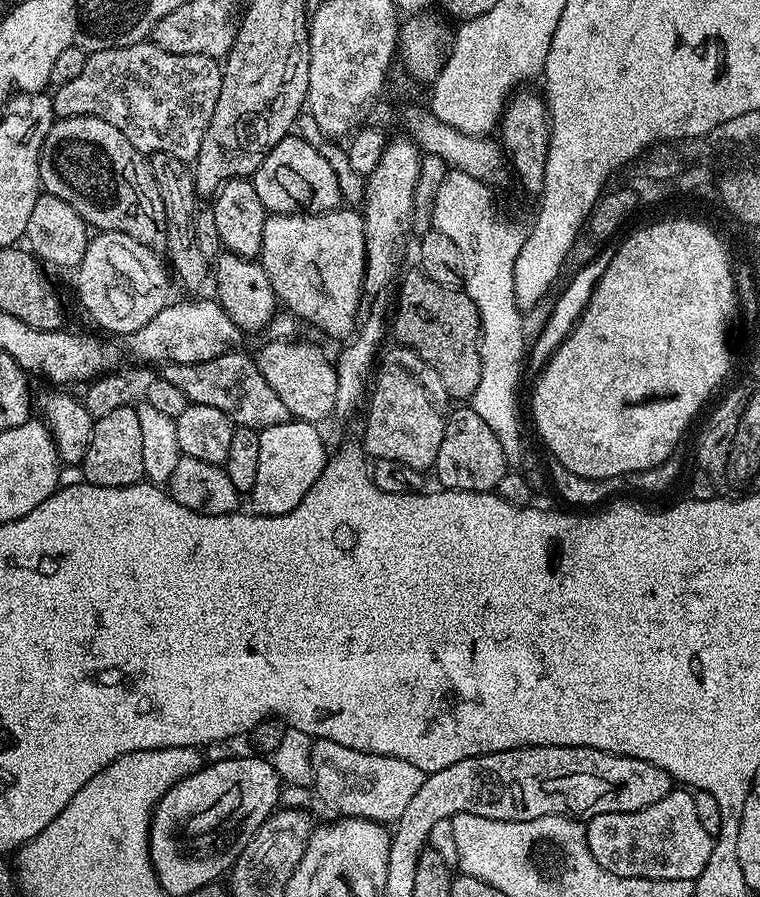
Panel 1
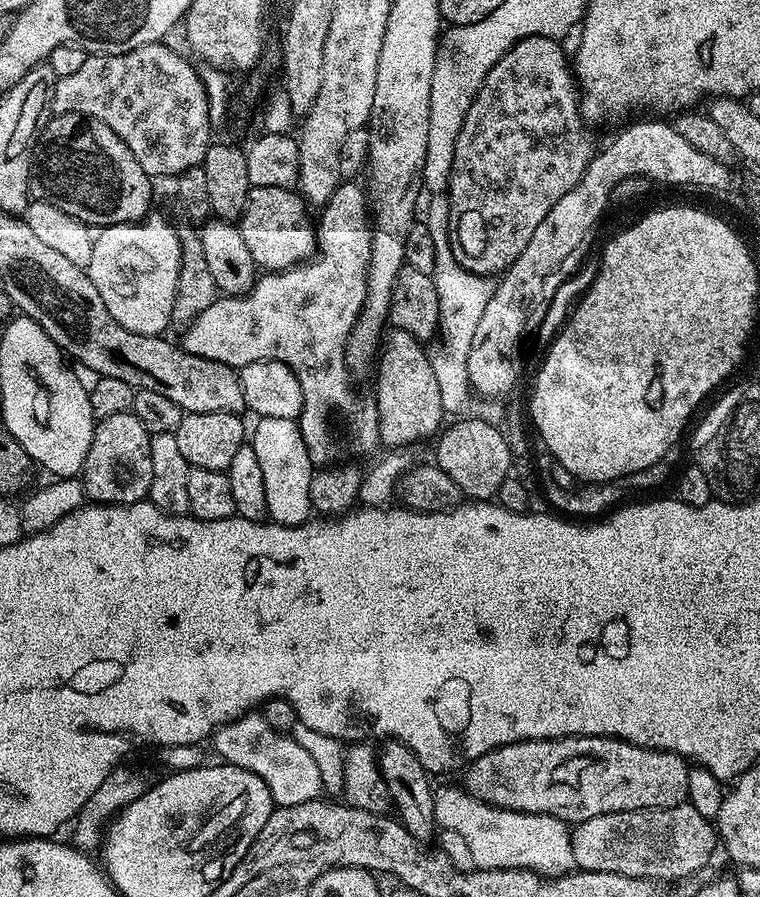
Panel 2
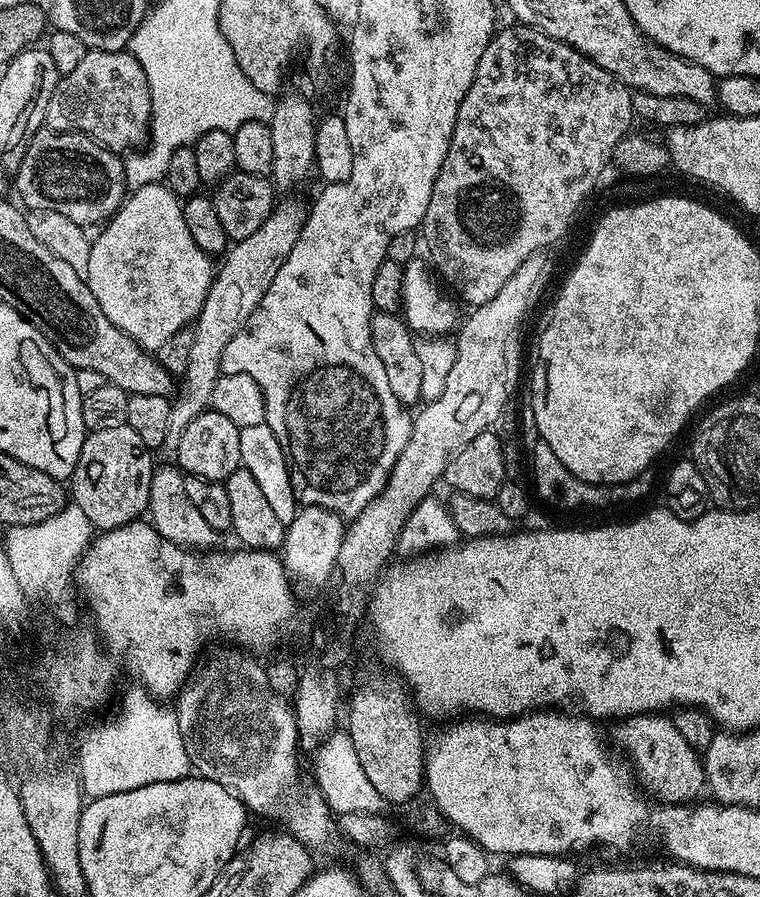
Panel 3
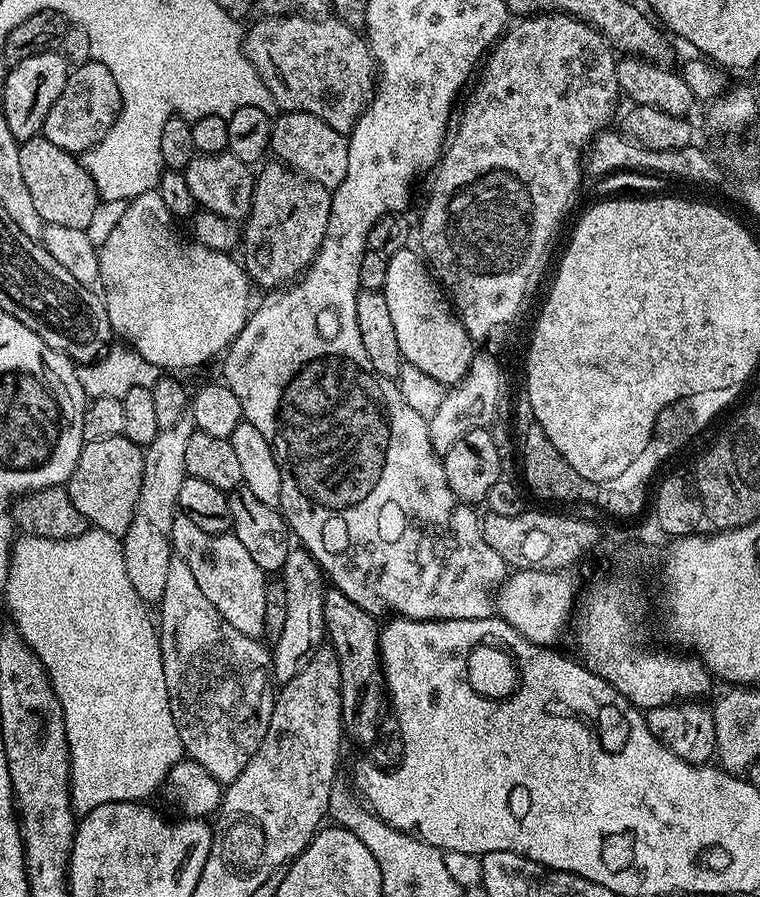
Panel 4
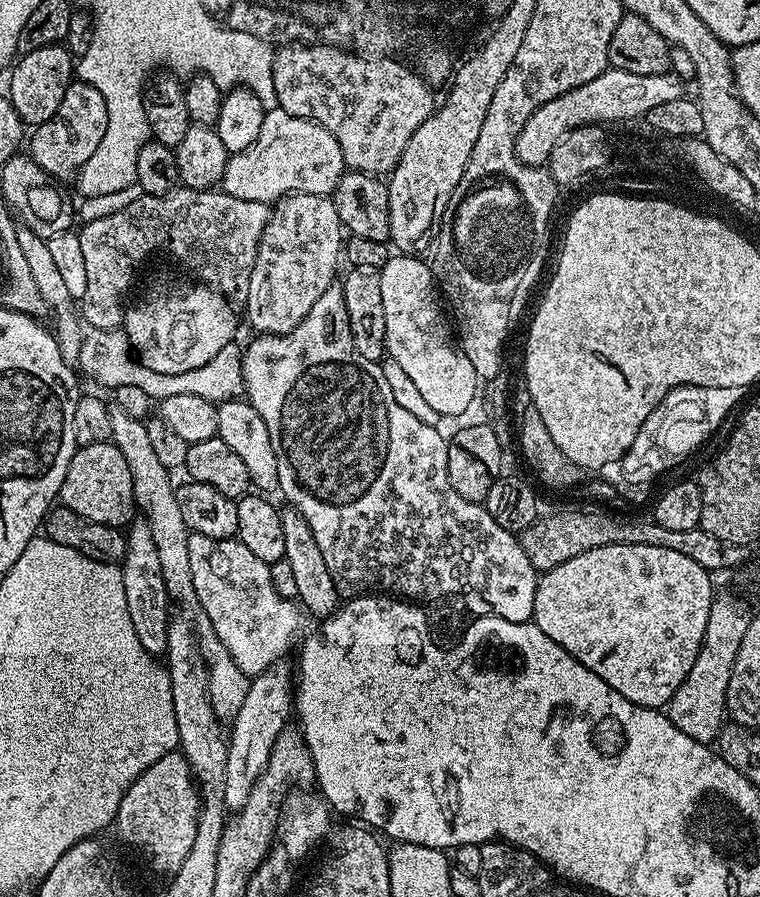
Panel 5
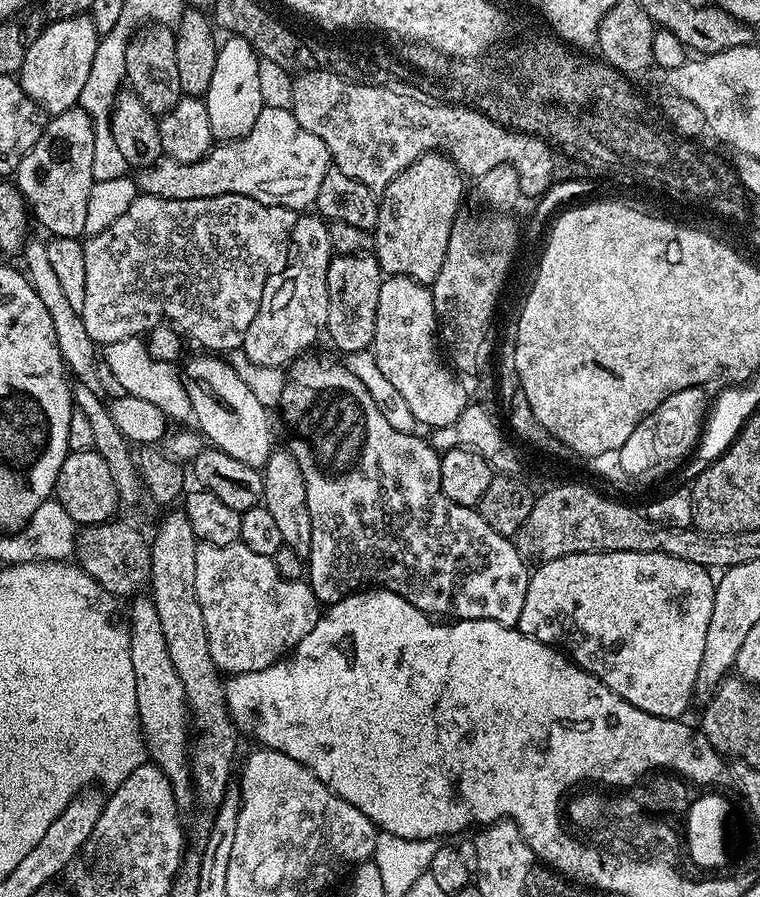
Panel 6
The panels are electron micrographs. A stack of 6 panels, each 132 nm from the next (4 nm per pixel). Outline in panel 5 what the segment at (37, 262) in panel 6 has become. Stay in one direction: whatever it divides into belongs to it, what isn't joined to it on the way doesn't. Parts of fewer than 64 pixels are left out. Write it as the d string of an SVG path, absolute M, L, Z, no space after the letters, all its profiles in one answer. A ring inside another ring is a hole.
M112 406L110 407L110 430L112 431L111 443L116 444L118 450L122 450L122 458L126 458L126 464L130 466L130 478L134 482L136 507L142 513L143 519L154 534L154 544L158 546L158 558L162 561L162 578L166 582L166 590L169 597L173 601L181 600L184 604L195 605L196 591L194 590L194 582L190 574L190 542L188 541L190 533L178 506L176 488L174 483L172 484L171 478L168 477L171 476L170 470L166 466L162 466L162 462L158 462L158 457L150 443L147 423L143 419L131 417L126 410Z

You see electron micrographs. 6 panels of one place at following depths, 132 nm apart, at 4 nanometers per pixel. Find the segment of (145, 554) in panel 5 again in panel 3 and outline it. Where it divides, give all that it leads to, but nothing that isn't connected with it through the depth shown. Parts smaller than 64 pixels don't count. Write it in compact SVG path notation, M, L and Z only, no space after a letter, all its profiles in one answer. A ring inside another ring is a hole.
M283 204L273 211L272 215L254 234L235 241L227 249L223 257L224 265L219 265L218 273L212 281L212 286L206 296L206 302L199 316L194 321L192 345L190 346L190 362L186 366L182 383L184 396L171 401L169 432L163 447L174 450L178 446L180 435L198 414L202 414L211 405L214 394L214 382L222 374L224 351L234 334L246 326L250 314L258 310L262 298L266 298L266 290L270 290L270 282L282 270L282 262L290 258L290 250L298 242L300 232L304 229L306 219L305 205Z

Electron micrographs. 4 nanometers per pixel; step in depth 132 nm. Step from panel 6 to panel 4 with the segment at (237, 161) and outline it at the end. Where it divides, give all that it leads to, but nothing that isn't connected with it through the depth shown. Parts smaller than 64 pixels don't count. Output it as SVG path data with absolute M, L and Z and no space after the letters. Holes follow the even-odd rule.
M284 112L272 125L271 151L275 159L302 173L306 178L335 190L348 173L348 138L322 118L305 112Z

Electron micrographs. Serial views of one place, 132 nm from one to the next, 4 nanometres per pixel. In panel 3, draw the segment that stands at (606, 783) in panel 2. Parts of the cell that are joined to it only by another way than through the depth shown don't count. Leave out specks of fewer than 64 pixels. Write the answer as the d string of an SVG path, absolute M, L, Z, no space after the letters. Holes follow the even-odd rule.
M664 714L625 716L619 722L613 723L611 728L612 736L616 739L616 744L621 748L619 751L630 761L639 787L643 789L649 797L657 796L657 798L660 799L657 801L659 801L661 805L690 804L701 799L700 791L703 793L706 788L704 762L701 753L696 752L694 746L690 746L690 742L686 742L686 738L682 734L678 734L678 726L674 726L671 718Z

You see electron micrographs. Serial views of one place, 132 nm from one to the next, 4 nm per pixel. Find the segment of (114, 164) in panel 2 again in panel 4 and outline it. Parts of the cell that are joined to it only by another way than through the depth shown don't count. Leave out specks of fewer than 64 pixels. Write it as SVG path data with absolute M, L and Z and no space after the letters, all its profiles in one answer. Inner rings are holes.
M37 134L20 144L18 162L22 162L22 178L30 190L30 199L45 224L70 226L73 230L88 229L101 198L96 193L94 178L90 178L83 163L73 153L54 146L54 142Z

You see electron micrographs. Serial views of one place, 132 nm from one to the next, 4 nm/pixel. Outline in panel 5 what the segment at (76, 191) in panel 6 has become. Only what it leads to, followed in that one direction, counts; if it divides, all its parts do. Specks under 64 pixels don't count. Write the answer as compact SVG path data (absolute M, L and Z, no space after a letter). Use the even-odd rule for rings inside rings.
M73 82L68 85L66 94L62 94L62 106L44 124L35 125L32 136L32 161L44 172L45 177L53 181L71 181L80 167L98 150L98 142L102 142L102 134L106 134L106 98L94 86Z

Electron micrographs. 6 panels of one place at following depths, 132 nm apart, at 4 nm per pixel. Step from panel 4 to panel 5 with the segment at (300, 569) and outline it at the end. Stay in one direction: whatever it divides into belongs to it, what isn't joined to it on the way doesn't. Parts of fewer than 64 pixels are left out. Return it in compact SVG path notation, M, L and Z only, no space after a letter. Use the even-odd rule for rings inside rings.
M281 658L275 660L266 670L262 670L262 674L251 677L248 689L246 690L246 698L242 702L242 706L238 706L238 714L231 717L230 731L228 732L228 757L226 758L226 778L224 779L224 807L229 813L235 814L241 812L246 806L246 802L250 798L250 792L254 790L254 786L258 782L258 778L266 770L266 762L270 762L270 752L274 750L274 742L278 742L278 734L282 734L282 730L289 727L290 717L294 712L294 668L290 663L287 664L287 659Z

